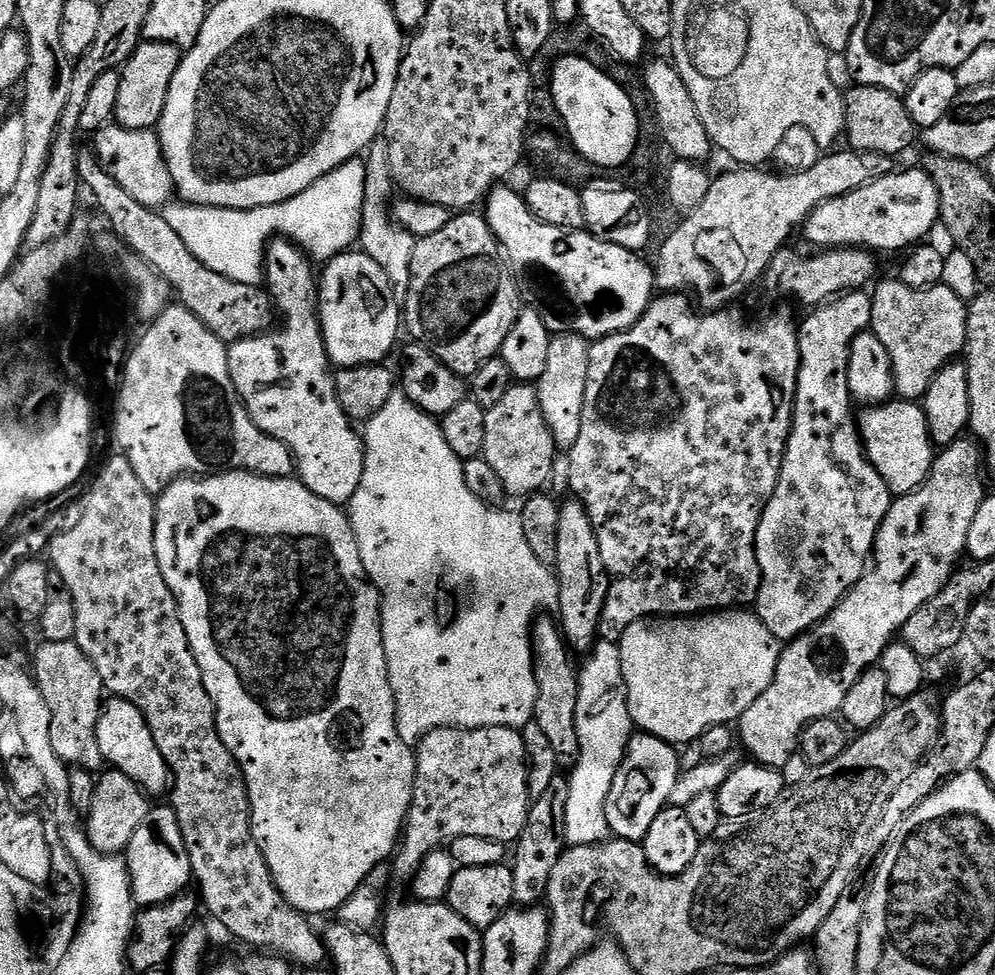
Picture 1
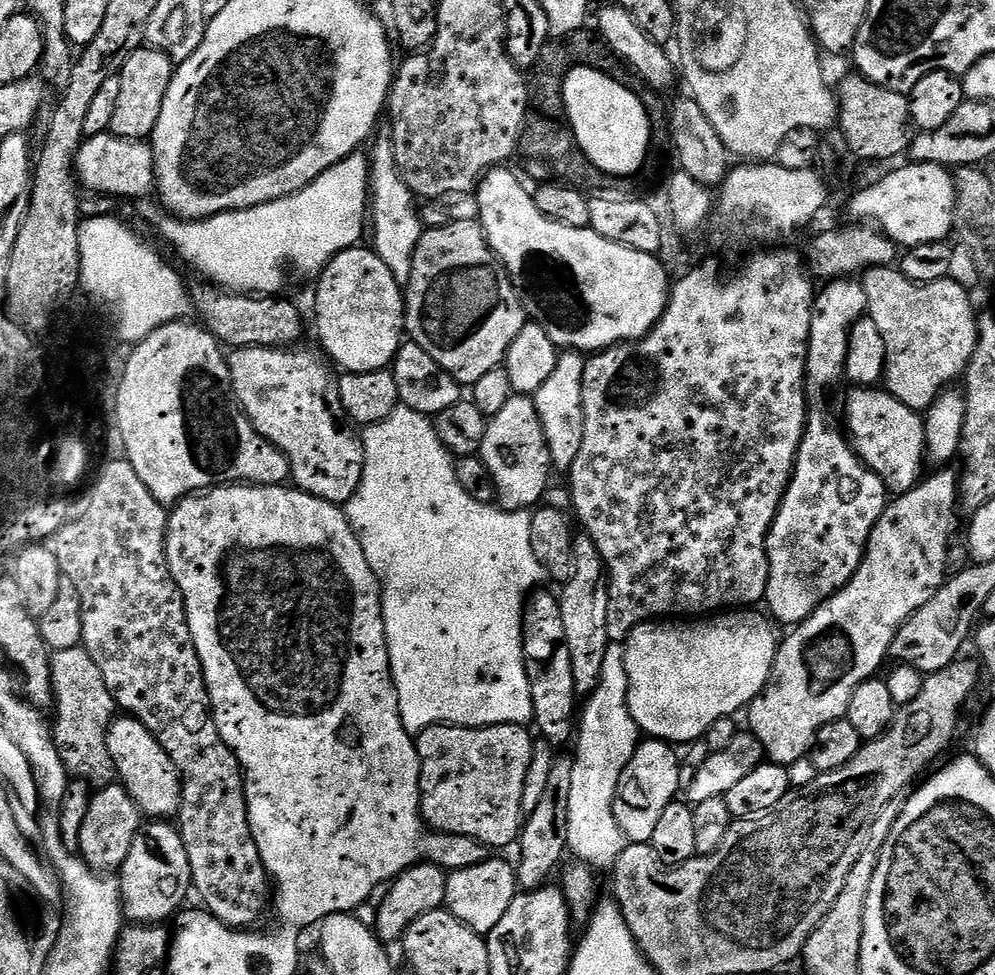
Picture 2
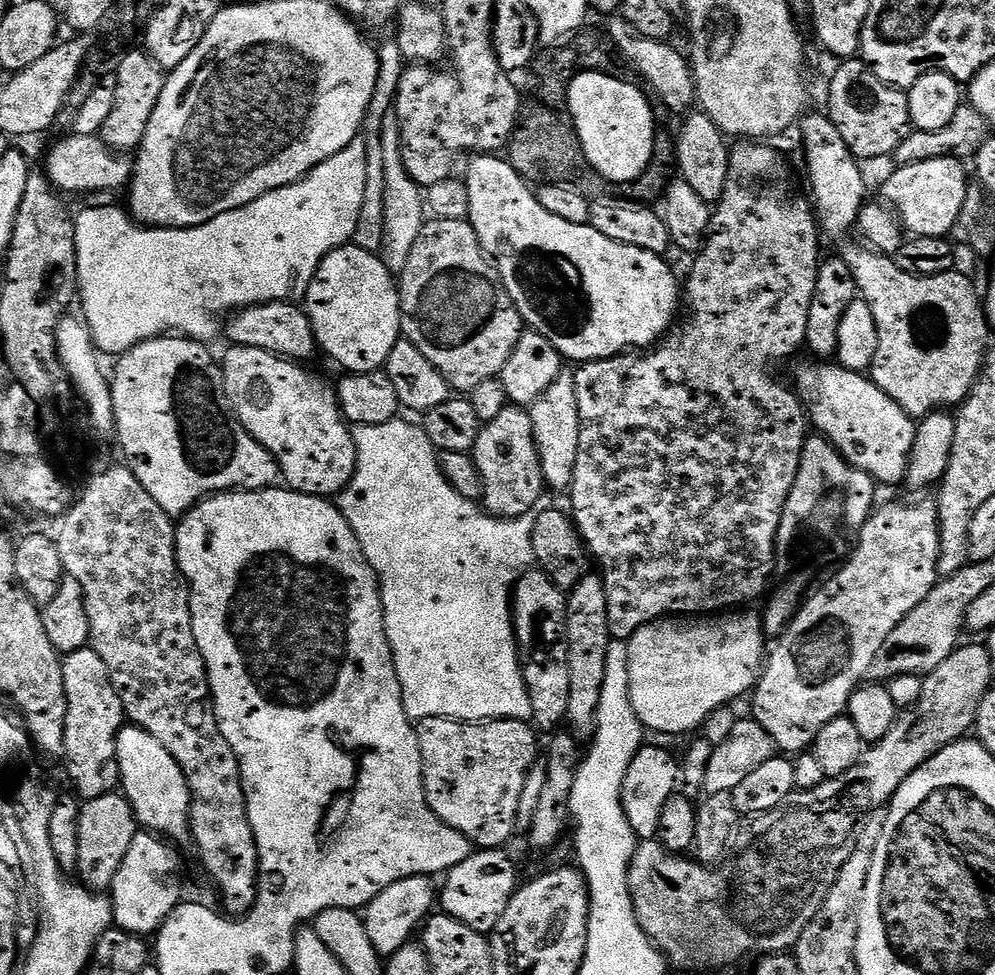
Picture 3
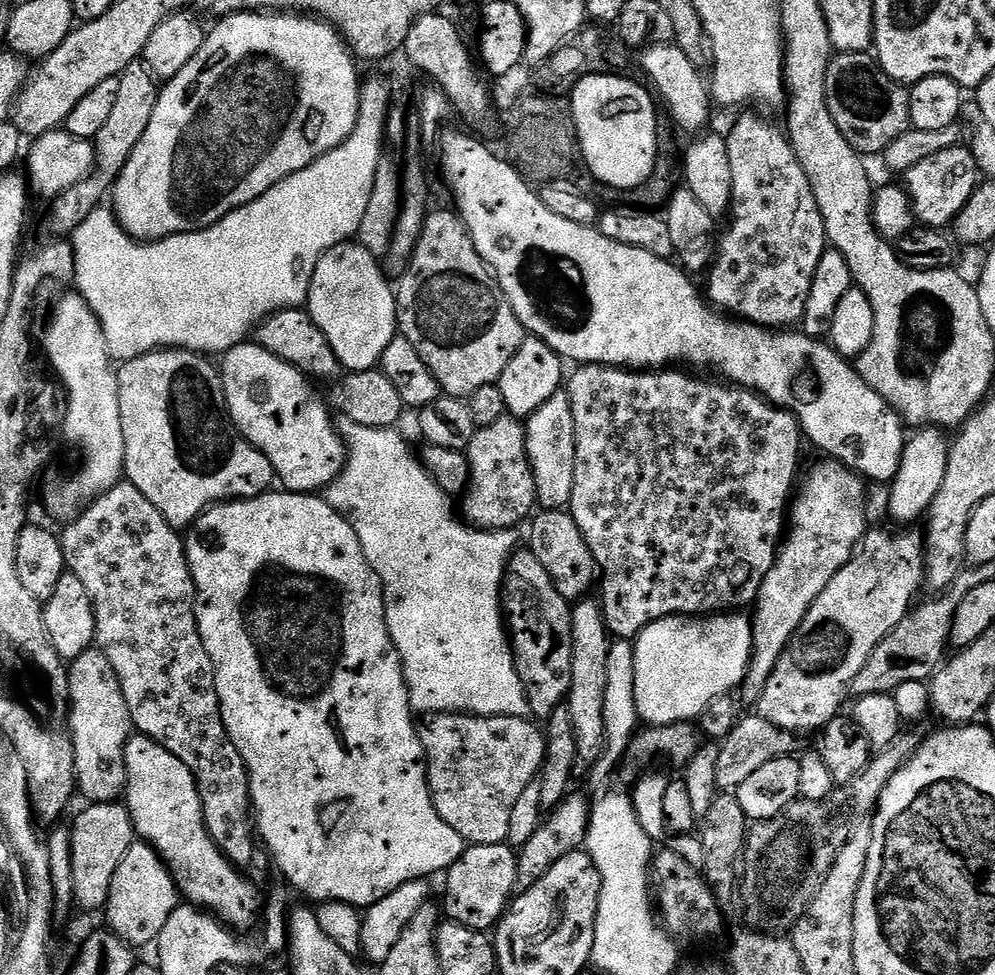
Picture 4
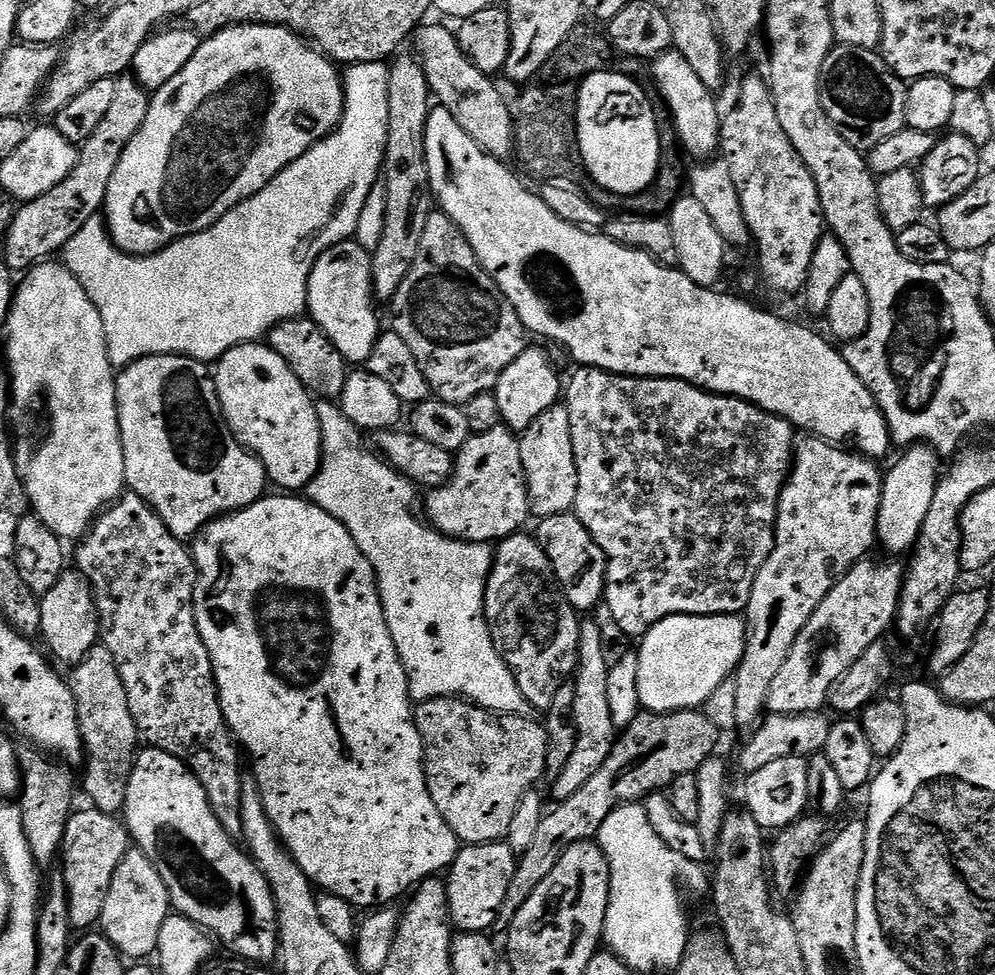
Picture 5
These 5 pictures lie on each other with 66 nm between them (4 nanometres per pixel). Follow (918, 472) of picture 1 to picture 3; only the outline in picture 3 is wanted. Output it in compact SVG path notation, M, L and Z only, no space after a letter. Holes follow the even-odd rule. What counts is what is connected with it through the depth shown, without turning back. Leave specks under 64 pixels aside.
M812 362L804 364L796 372L794 391L800 397L810 424L819 435L828 441L844 455L846 462L853 464L858 470L870 474L877 485L905 483L908 474L908 459L912 456L914 434L917 421L890 398L882 389L863 372L851 372L841 368L835 362Z

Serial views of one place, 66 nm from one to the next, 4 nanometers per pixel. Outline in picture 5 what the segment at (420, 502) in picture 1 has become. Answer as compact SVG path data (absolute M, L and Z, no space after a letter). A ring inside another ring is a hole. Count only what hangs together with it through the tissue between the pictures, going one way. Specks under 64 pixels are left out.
M321 399L316 404L316 413L324 442L324 454L318 474L314 474L310 485L310 499L313 504L326 510L326 514L338 518L338 522L347 526L354 542L362 554L366 554L370 566L376 572L376 585L380 588L386 626L390 626L390 638L394 638L394 646L402 658L402 666L408 675L408 693L413 701L433 700L435 696L459 696L490 712L527 713L530 705L522 690L518 690L518 682L500 657L500 651L494 646L494 638L484 613L484 595L492 569L493 545L472 544L468 540L443 536L431 523L423 519L420 521L412 513L418 493L417 485L397 468L393 468L383 455L377 454L371 447L368 449L360 429L344 416L344 411L331 399Z

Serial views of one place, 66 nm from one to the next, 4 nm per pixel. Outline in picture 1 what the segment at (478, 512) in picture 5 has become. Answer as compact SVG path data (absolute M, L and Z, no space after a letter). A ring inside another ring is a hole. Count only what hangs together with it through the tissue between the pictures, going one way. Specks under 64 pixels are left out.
M528 382L513 383L502 402L486 411L484 460L498 470L509 497L527 498L539 493L543 489L540 487L551 478L556 468L556 455L558 449L550 434L550 426L546 426L542 402L538 400L535 387Z

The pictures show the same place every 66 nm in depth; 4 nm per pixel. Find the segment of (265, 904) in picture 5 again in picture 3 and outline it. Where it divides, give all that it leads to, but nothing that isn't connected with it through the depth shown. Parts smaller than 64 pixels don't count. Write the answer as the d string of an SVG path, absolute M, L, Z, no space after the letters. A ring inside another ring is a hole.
M125 726L116 739L116 757L120 767L119 787L130 802L137 825L172 842L187 841L190 836L188 811L192 805L192 795L188 780L170 750L166 750L166 746L162 746L154 734L135 726Z

